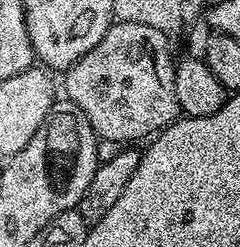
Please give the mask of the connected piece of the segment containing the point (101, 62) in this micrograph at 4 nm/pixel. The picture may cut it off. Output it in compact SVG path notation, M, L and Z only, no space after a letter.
M120 21L112 24L93 51L66 70L66 100L85 111L99 137L139 143L135 141L158 134L180 116L175 90L177 61L171 58L167 39L168 34L157 27Z

